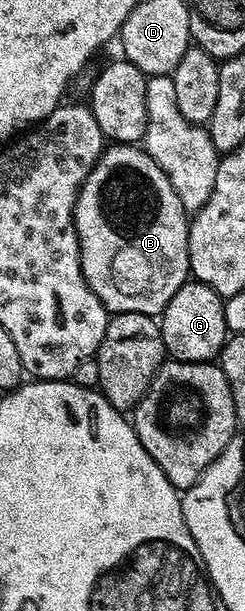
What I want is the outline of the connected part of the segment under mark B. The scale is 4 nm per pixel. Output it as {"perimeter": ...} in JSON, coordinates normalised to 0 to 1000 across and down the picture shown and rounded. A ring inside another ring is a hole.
{"perimeter":[[[482,234],[433,239],[404,264],[355,283],[314,318],[298,344],[298,367],[322,388],[322,414],[339,453],[420,493],[449,512],[584,512],[653,517],[682,493],[776,455],[771,440],[771,368],[780,358],[731,329],[731,316],[698,309],[682,283],[633,270],[633,264],[571,239]]]}

